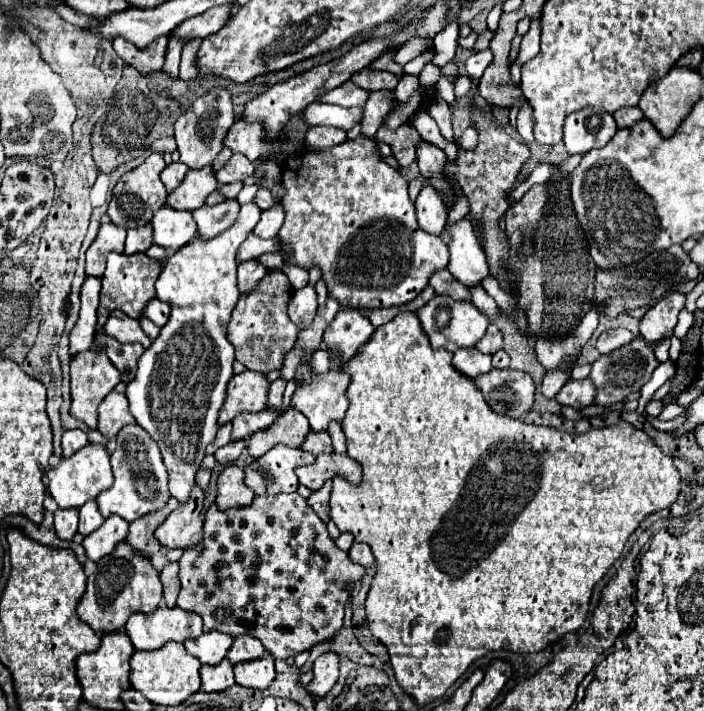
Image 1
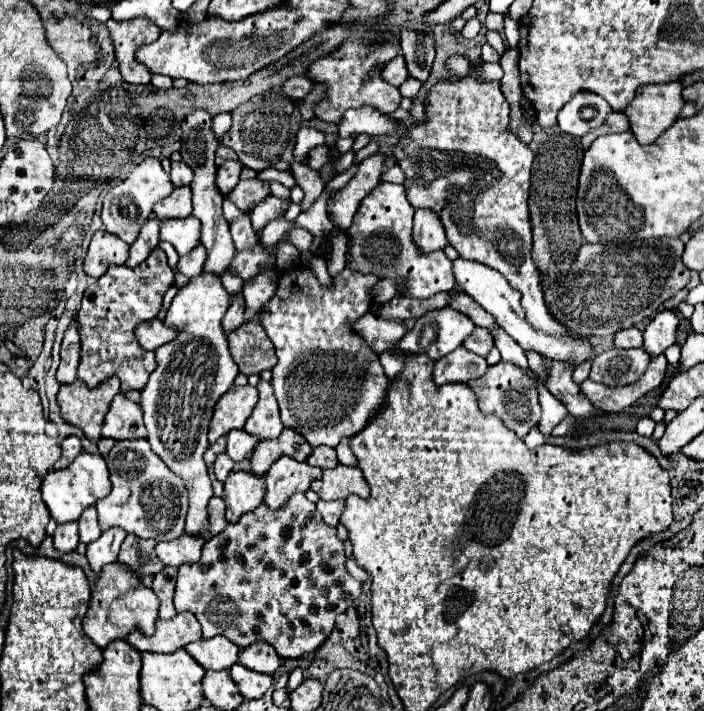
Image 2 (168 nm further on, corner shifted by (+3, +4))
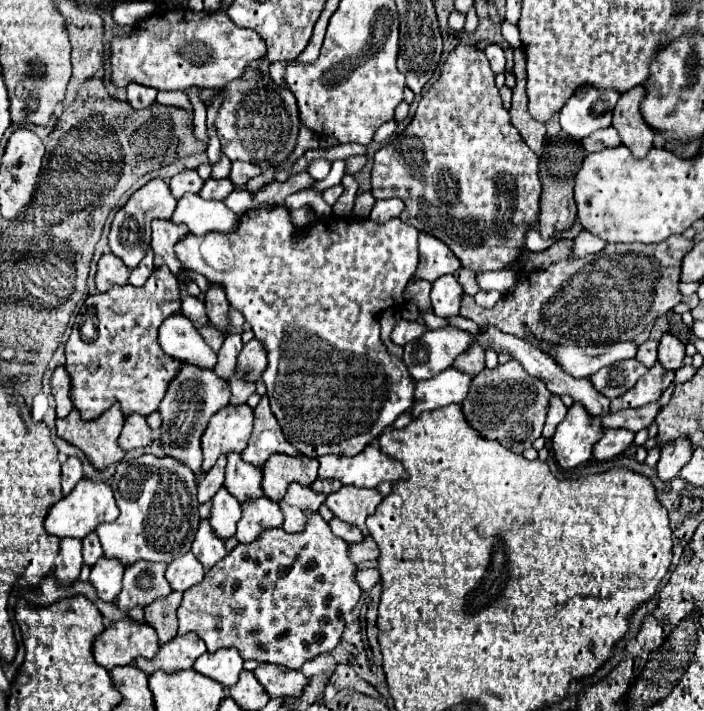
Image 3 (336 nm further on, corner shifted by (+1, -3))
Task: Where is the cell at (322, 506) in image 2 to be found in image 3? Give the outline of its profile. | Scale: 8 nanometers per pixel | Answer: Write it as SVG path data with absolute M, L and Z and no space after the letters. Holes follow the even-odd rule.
M336 516L330 520L330 528L332 528L332 532L334 532L336 536L340 536L342 540L346 540L348 544L362 540L362 532L360 532L358 526L348 524L348 522L344 522L344 520L336 518Z

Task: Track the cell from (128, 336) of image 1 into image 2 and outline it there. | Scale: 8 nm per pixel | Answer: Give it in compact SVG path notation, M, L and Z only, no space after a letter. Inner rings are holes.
M160 317L152 319L152 321L144 321L136 327L136 337L140 341L140 345L148 351L158 349L160 345L166 345L170 339L174 339L178 335L178 329L174 327L166 327L164 321Z

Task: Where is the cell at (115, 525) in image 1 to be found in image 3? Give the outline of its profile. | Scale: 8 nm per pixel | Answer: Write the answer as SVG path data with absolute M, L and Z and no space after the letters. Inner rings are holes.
M102 556L94 566L90 574L92 586L96 586L96 592L102 600L112 602L122 588L122 574L124 574L124 564L118 558L106 558Z

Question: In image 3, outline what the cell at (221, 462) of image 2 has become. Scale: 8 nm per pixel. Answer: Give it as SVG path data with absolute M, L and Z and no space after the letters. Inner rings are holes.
M222 486L216 496L212 498L214 506L212 506L212 528L216 532L216 536L230 538L236 532L236 522L240 520L240 502L228 492L226 486Z

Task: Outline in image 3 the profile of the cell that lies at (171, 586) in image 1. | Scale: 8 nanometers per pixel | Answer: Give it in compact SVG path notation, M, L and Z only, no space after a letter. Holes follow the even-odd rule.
M170 592L168 596L158 598L152 604L144 606L144 618L158 632L160 644L170 642L178 632L176 610L180 602L182 602L182 592Z

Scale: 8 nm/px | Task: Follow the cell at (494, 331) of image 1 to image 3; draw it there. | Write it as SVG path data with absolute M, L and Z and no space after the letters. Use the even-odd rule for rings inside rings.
M472 344L466 352L462 352L454 360L454 368L466 372L466 374L480 374L484 370L484 348L480 344Z

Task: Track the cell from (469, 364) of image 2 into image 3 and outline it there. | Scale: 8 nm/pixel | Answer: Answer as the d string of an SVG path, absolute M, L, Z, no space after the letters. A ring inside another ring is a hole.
M454 366L446 368L434 378L418 380L414 392L416 402L412 406L412 416L418 416L424 410L436 410L448 406L452 402L462 402L470 390L472 380L474 378L470 374L460 372Z

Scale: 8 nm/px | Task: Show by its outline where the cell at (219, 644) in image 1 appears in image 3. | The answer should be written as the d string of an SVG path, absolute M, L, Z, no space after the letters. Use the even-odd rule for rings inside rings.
M224 648L218 652L204 652L196 662L194 670L224 684L226 688L234 686L240 672L244 670L244 658L236 648Z

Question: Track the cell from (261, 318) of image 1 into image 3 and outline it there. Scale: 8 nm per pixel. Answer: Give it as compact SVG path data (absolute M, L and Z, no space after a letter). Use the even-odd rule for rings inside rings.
M252 338L244 344L242 352L238 354L236 364L236 376L248 382L256 382L262 378L262 372L266 370L266 350L260 344L260 340Z

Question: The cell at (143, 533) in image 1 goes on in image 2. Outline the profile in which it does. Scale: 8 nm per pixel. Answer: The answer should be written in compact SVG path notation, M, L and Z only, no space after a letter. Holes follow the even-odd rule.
M126 535L118 555L118 563L122 563L126 569L136 573L138 577L156 575L164 569L164 565L154 553L154 547L156 547L156 541L142 541L134 535Z

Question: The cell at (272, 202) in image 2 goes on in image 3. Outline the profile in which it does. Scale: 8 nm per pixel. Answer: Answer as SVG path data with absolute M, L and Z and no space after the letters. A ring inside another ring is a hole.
M280 206L280 208L266 208L264 212L252 212L248 210L242 218L240 218L240 228L236 232L228 232L228 234L220 234L216 248L214 250L206 250L208 236L196 236L196 234L188 234L184 236L176 246L176 258L184 264L184 268L194 270L198 274L204 274L210 282L218 282L226 288L228 292L228 300L230 306L236 308L246 322L252 324L252 332L254 336L264 344L264 348L268 350L268 368L262 376L266 388L268 388L268 398L270 398L270 406L272 412L286 436L286 440L304 456L312 456L312 458L320 458L326 454L336 454L336 456L356 456L360 454L384 428L388 428L404 410L408 410L414 404L414 382L408 376L408 370L404 368L404 362L400 358L394 358L386 352L382 340L380 340L380 324L378 324L378 316L382 310L386 308L400 308L404 304L404 288L408 284L408 280L412 278L416 264L418 264L418 232L416 228L404 224L402 220L390 220L388 224L376 226L372 220L358 220L358 218L340 218L340 216L330 216L330 226L326 220L316 222L314 226L310 226L308 230L296 230L294 224L290 222L290 212Z

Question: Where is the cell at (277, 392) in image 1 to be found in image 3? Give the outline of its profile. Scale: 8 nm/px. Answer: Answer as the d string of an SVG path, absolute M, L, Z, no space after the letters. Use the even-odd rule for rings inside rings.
M262 396L260 404L254 408L254 432L248 440L248 446L242 450L242 456L252 464L264 466L268 456L274 452L284 452L290 456L298 454L296 448L290 442L286 442L278 420L270 410L268 396Z

